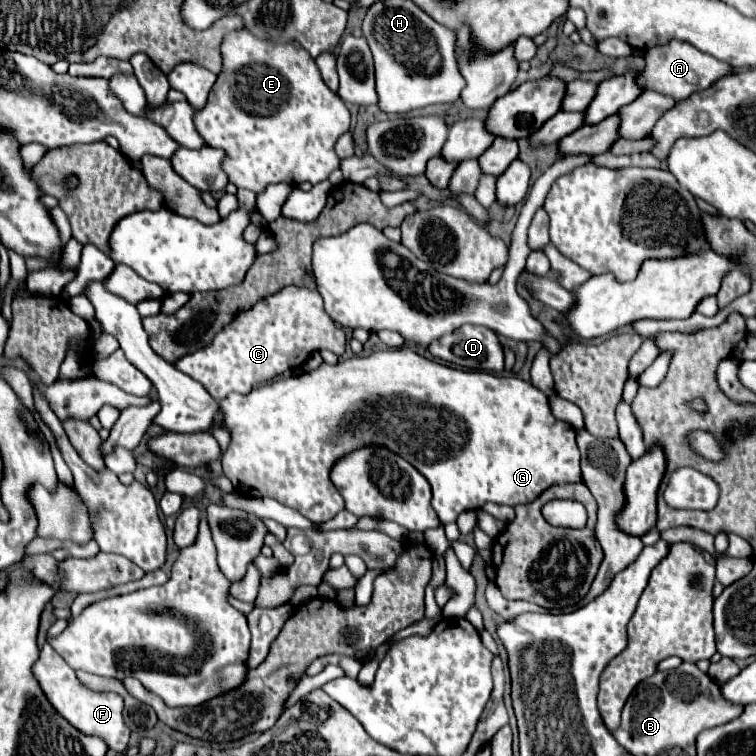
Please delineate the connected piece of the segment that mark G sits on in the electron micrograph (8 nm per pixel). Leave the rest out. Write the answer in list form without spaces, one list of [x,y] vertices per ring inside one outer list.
[[[411,349],[375,351],[367,357],[353,357],[353,359],[341,361],[337,365],[321,363],[321,367],[311,371],[311,373],[303,373],[299,377],[285,377],[285,379],[273,381],[271,385],[257,387],[247,395],[229,393],[223,401],[219,401],[219,411],[221,411],[223,417],[219,419],[217,429],[225,429],[231,435],[229,449],[223,455],[223,473],[233,483],[235,491],[245,495],[245,497],[271,497],[271,499],[279,501],[281,505],[287,505],[287,507],[299,511],[303,517],[311,519],[313,523],[331,521],[339,511],[345,509],[345,501],[343,501],[343,497],[337,497],[337,489],[331,483],[329,473],[339,459],[343,459],[349,453],[353,453],[357,449],[363,449],[363,447],[385,447],[391,453],[409,461],[429,481],[429,485],[433,489],[431,505],[437,511],[441,523],[445,523],[445,525],[455,523],[459,513],[481,509],[485,503],[517,507],[517,505],[523,505],[523,503],[531,503],[533,499],[537,499],[537,495],[541,495],[551,485],[583,481],[581,469],[579,469],[579,447],[575,443],[575,429],[569,423],[557,419],[551,413],[549,399],[543,391],[539,391],[531,383],[525,383],[525,381],[517,379],[514,375],[505,377],[487,371],[461,371],[461,369],[455,369],[455,367],[449,367],[449,365],[443,365],[443,363],[437,363],[437,361],[429,361],[429,359],[417,355]]]

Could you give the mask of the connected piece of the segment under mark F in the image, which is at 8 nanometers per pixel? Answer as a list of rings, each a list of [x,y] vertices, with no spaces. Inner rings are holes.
[[[47,643],[43,645],[39,661],[33,665],[33,675],[35,675],[43,695],[47,697],[47,701],[53,705],[53,709],[59,715],[63,715],[63,719],[67,719],[69,725],[73,725],[83,735],[95,735],[95,737],[103,739],[107,743],[107,747],[117,753],[127,751],[131,729],[123,721],[123,697],[119,693],[111,693],[111,691],[99,693],[99,691],[85,687],[77,679],[75,671]]]

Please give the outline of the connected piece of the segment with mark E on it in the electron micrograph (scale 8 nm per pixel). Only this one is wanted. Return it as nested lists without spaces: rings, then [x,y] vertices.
[[[243,29],[227,35],[221,51],[223,71],[211,89],[207,107],[195,113],[195,127],[209,147],[227,151],[223,169],[227,171],[229,181],[241,189],[259,193],[269,183],[299,185],[309,181],[311,185],[317,185],[339,169],[341,159],[335,153],[335,143],[349,131],[349,109],[343,99],[325,85],[315,59],[309,57],[297,43],[265,43],[247,35]]]

